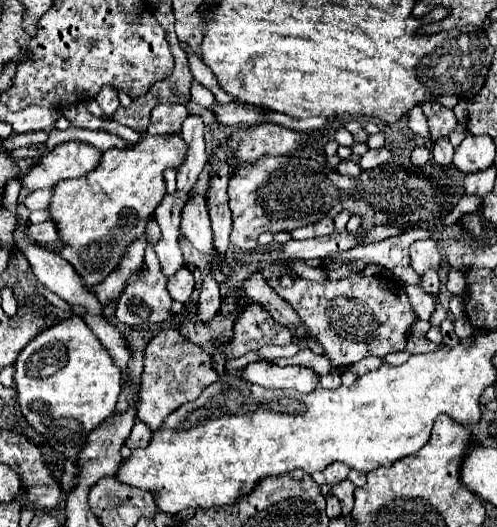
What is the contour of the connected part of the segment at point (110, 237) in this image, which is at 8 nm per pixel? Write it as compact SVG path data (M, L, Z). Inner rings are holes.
M144 134L142 140L134 144L134 148L106 150L100 158L98 168L94 168L92 172L88 172L78 180L64 180L54 188L54 194L48 204L50 218L58 226L58 240L54 252L72 264L72 268L82 278L84 286L90 288L94 284L100 284L118 266L118 262L126 254L126 248L146 232L148 220L154 216L154 210L158 208L158 204L166 194L162 172L166 168L178 168L186 158L186 150L188 150L186 142L182 140L180 134L174 136Z

